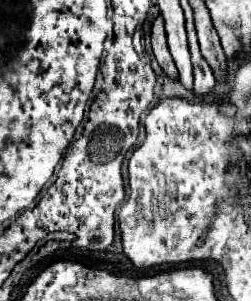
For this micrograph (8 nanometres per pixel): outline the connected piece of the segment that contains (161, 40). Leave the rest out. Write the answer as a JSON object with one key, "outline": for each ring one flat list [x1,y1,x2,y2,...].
{"outline":[[158,16,152,24,152,50,154,50,154,56,160,64,160,68,164,70,164,74,176,78,178,70,174,66,174,60,172,60,168,44,166,44,166,30,164,30,164,18,162,16]]}

